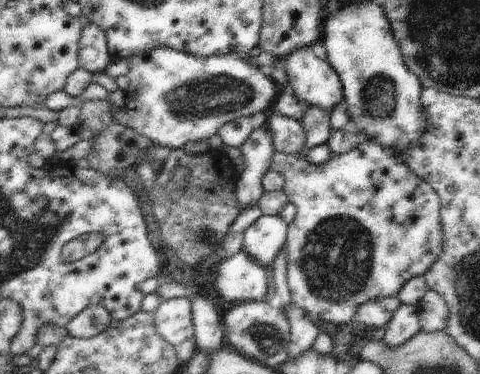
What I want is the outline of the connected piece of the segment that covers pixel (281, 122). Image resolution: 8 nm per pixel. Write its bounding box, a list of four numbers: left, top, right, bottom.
[266,111,306,155]

